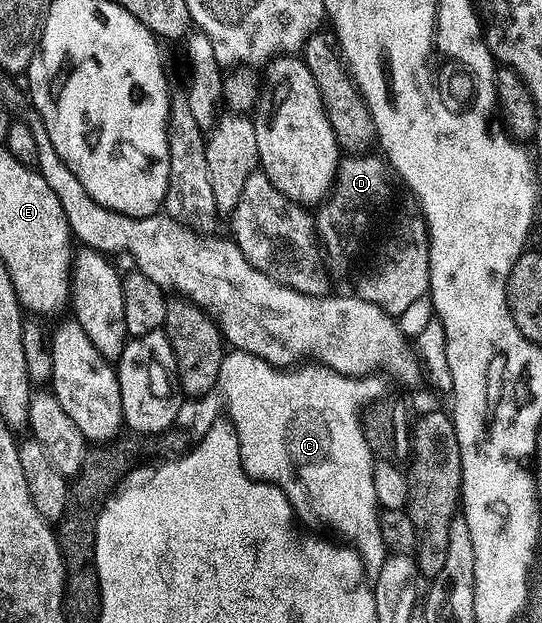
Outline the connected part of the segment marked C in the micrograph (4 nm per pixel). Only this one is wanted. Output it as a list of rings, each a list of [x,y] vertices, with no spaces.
[[[233,349],[226,352],[221,364],[219,385],[222,390],[225,388],[225,399],[229,403],[227,416],[237,426],[239,455],[247,475],[254,481],[270,481],[278,485],[283,495],[287,495],[294,514],[306,526],[338,533],[333,535],[357,550],[370,574],[380,573],[387,556],[387,546],[381,534],[375,495],[375,458],[369,449],[369,440],[365,438],[362,414],[357,414],[357,401],[349,386],[352,385],[350,378],[316,363],[305,363],[300,367],[268,365],[255,355]]]

